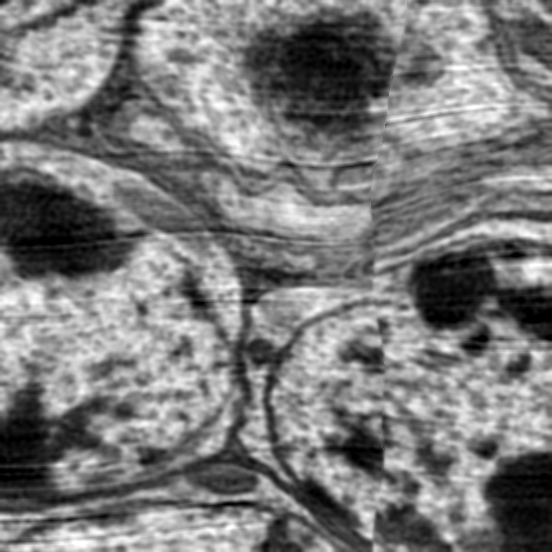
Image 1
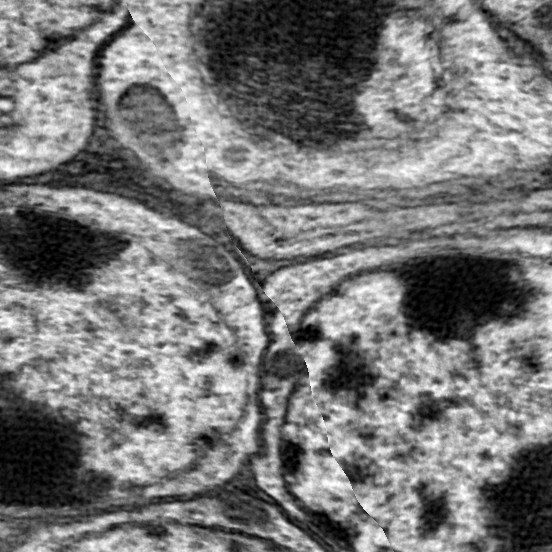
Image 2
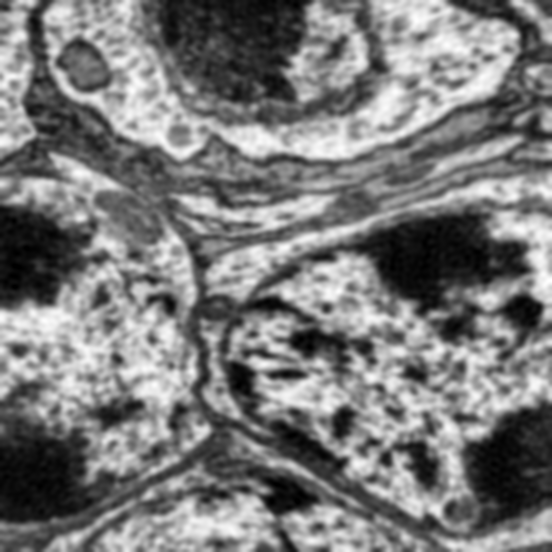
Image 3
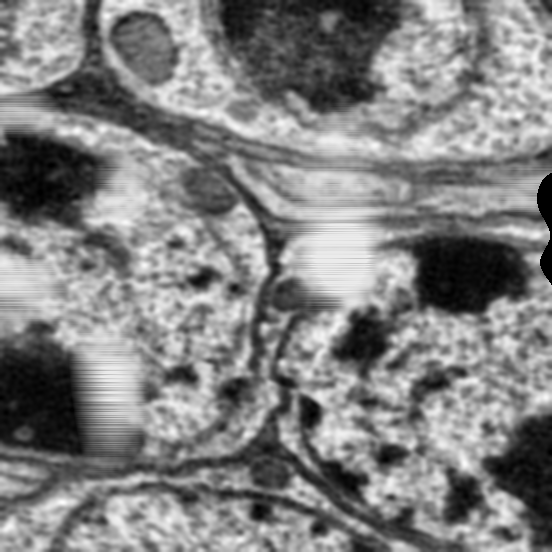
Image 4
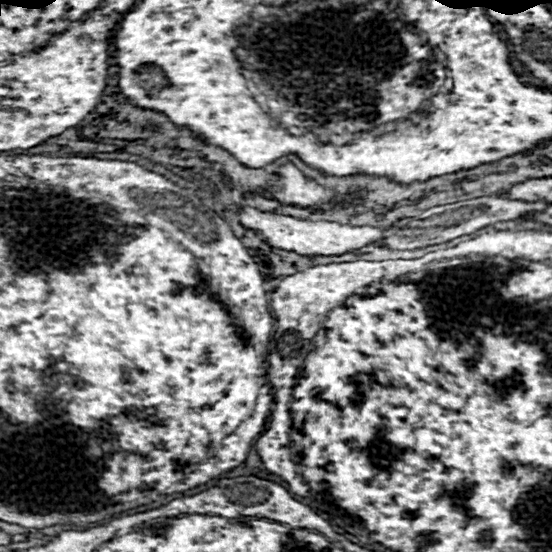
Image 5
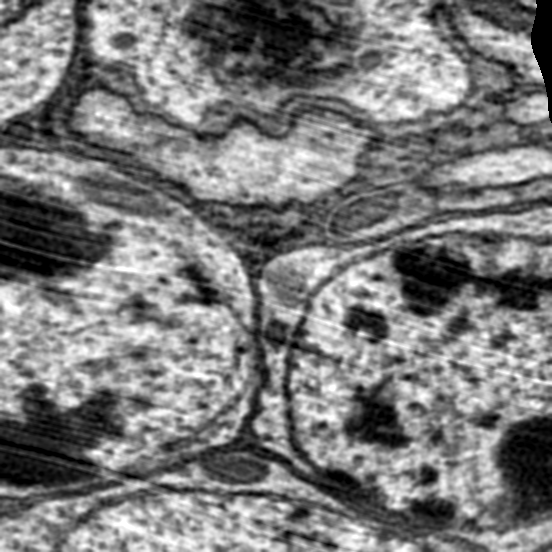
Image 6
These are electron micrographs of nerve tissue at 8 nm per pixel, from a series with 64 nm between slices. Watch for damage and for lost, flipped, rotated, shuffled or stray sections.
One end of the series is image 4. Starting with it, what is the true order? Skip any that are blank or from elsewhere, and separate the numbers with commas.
4, 2, 3, 5, 1, 6

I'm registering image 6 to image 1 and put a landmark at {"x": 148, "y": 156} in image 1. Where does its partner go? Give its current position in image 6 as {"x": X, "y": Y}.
{"x": 109, "y": 144}

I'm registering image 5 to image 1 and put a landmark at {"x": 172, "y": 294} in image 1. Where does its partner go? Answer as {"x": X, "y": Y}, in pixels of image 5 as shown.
{"x": 184, "y": 293}

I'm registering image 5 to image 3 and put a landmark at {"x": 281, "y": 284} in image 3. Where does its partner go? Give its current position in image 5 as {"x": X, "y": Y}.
{"x": 346, "y": 313}

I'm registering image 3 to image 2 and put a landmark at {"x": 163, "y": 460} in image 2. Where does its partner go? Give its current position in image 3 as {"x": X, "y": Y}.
{"x": 152, "y": 441}

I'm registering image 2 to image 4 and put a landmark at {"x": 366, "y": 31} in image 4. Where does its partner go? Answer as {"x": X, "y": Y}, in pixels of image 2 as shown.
{"x": 349, "y": 77}

